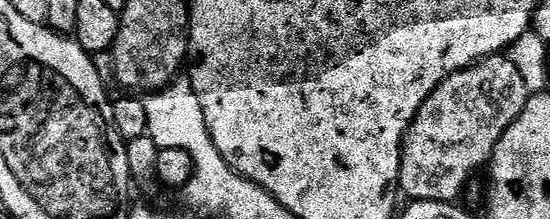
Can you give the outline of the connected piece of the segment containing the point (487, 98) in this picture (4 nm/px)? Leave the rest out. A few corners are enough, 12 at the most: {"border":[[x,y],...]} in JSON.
{"border":[[505,55],[453,72],[402,139],[398,182],[457,201],[532,93]]}

